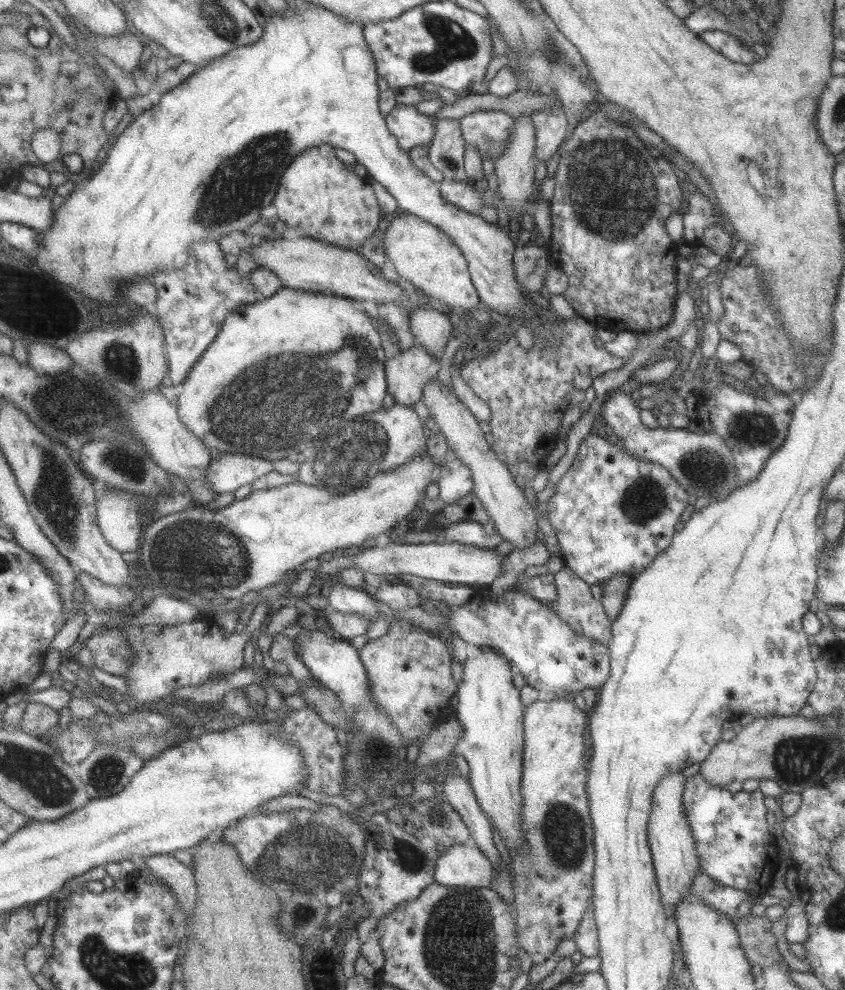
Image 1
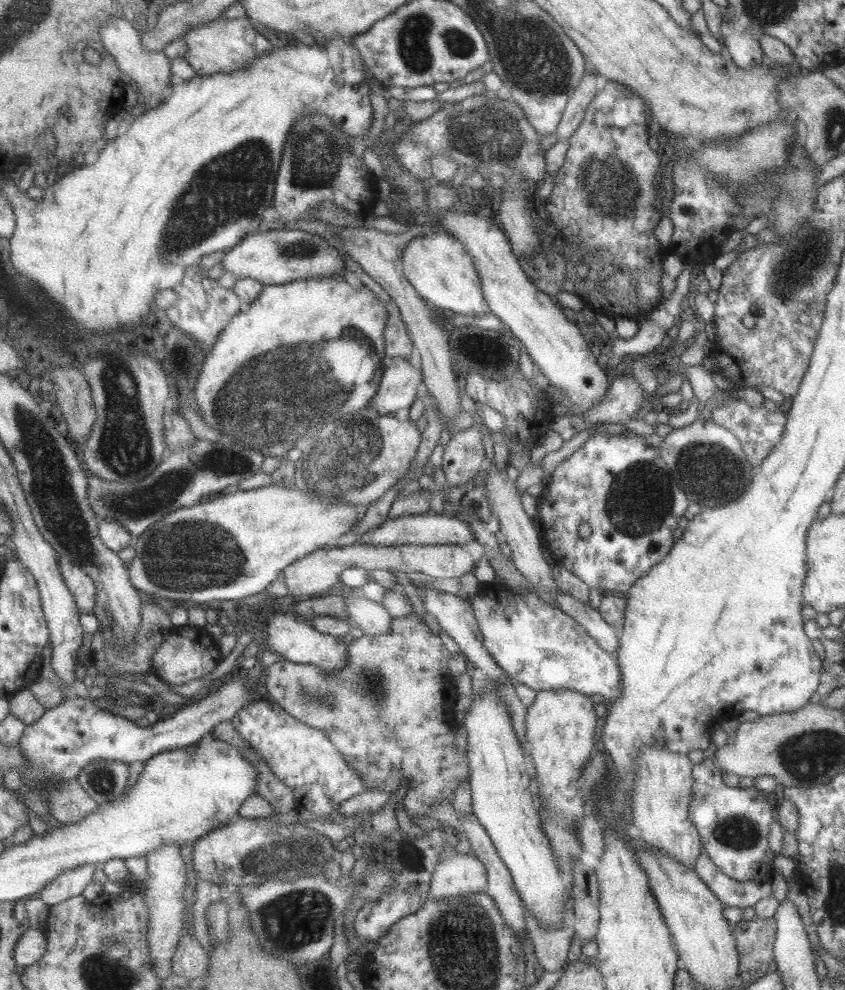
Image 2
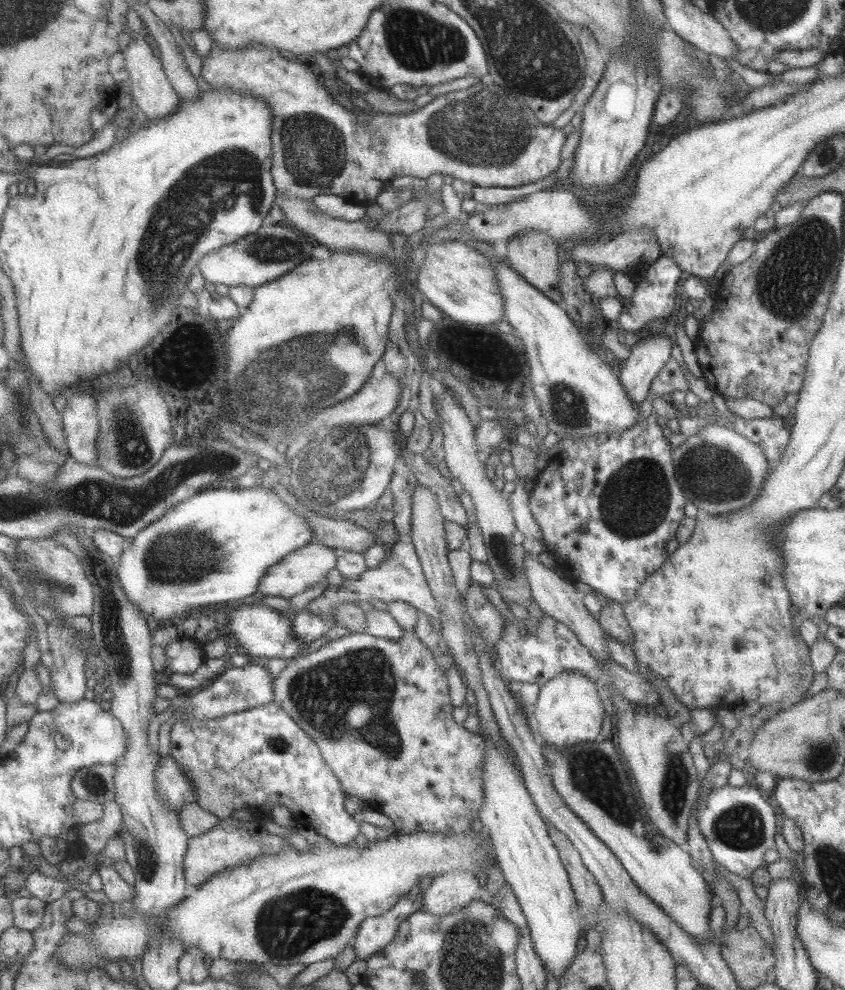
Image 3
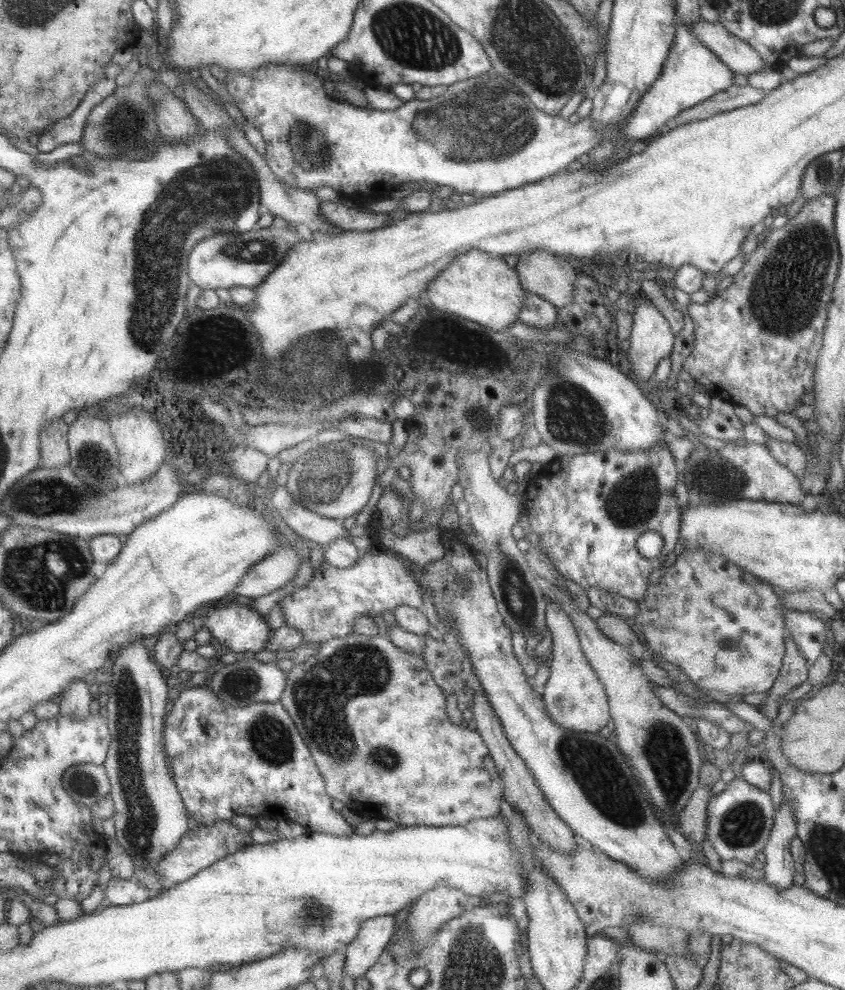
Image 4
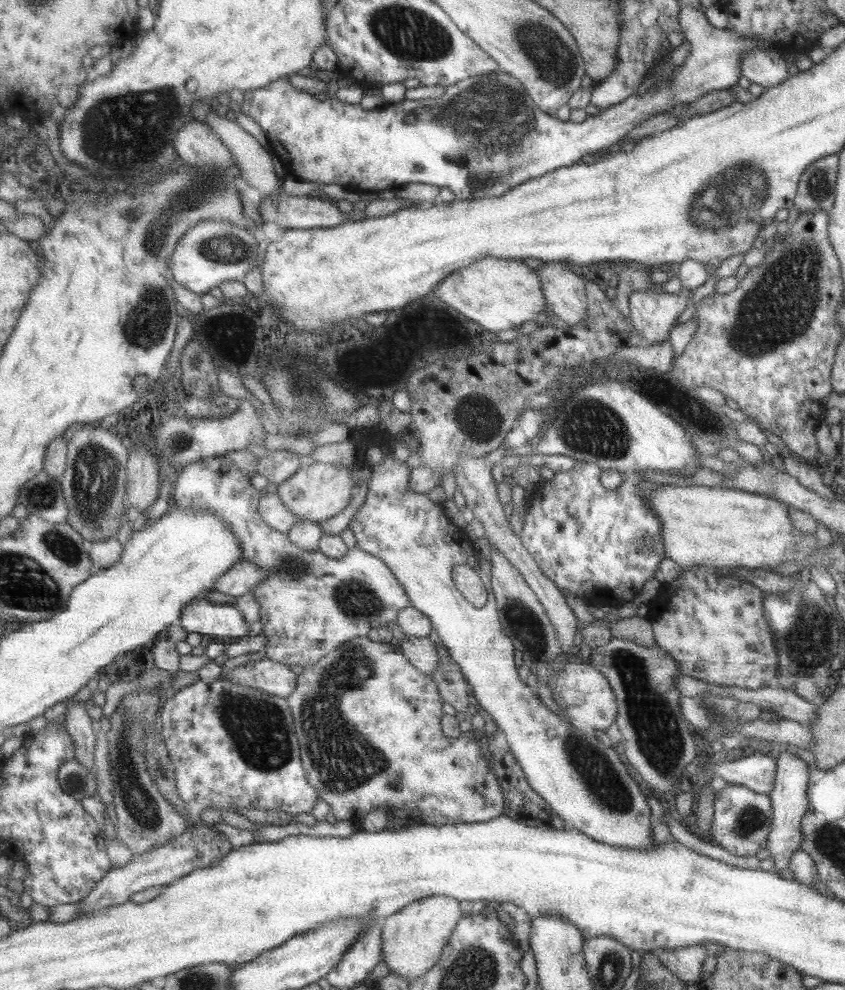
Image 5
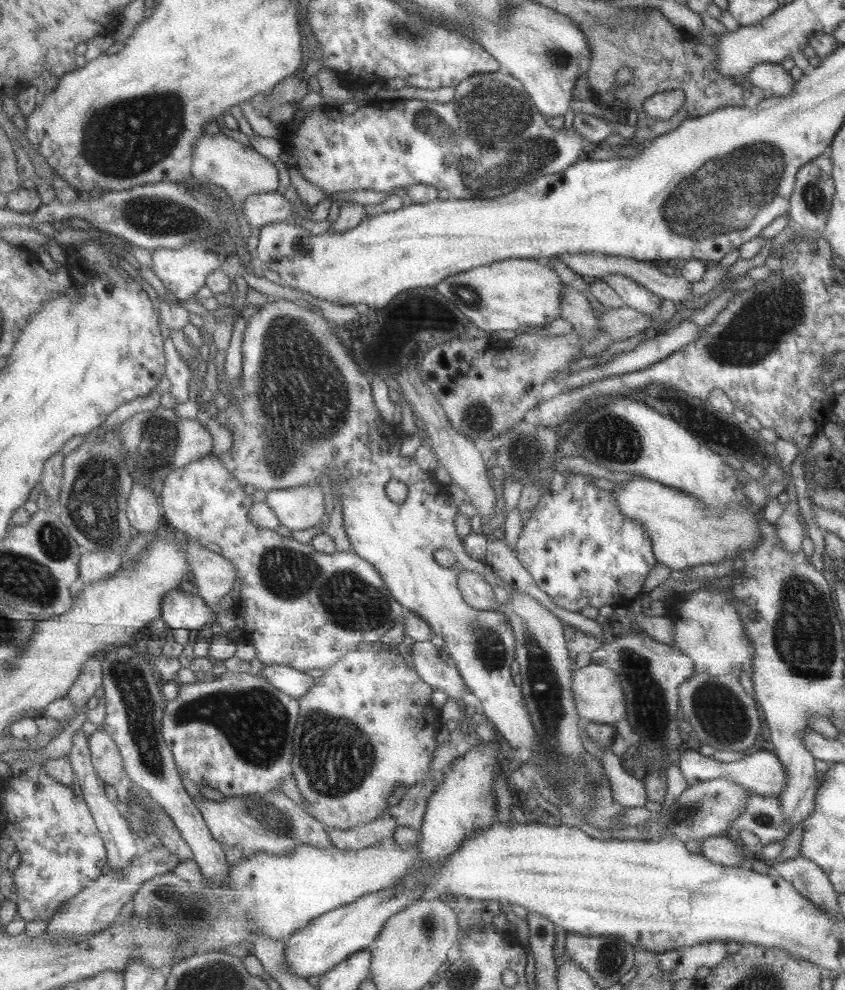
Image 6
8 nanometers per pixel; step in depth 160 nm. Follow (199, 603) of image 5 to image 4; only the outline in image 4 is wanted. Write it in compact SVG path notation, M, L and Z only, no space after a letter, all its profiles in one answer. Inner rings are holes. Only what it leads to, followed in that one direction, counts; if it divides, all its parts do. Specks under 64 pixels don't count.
M223 602L223 606L217 606L217 604L209 606L201 619L204 621L203 626L210 631L213 640L218 645L226 645L233 652L261 652L275 630L269 627L265 617L251 605L235 604L235 602L231 602L231 604Z

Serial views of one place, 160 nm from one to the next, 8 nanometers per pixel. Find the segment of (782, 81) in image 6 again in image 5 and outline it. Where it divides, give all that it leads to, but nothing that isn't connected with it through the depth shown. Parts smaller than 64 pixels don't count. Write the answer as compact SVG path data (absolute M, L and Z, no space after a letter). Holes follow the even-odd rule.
M771 49L747 51L739 61L741 76L750 83L763 86L765 90L788 77L788 66L784 57Z

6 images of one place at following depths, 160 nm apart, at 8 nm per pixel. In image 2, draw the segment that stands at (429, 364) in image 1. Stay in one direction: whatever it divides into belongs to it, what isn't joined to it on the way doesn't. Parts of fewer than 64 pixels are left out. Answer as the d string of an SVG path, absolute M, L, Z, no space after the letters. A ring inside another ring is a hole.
M393 357L387 360L384 380L375 394L371 406L364 413L370 415L391 415L403 408L411 409L422 374L406 358Z

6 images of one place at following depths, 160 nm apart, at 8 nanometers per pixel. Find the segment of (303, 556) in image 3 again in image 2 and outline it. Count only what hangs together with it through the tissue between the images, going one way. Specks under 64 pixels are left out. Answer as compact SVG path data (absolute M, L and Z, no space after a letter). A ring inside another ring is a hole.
M359 543L357 545L331 547L315 550L315 553L295 561L283 572L281 580L286 585L289 594L293 597L309 594L317 596L331 586L342 583L342 572L349 567L363 567L367 570L379 569L397 570L404 573L418 572L427 574L433 578L453 578L463 576L474 569L474 562L470 555L464 552L460 546L451 544L441 545L411 545L405 544L399 547L377 547Z

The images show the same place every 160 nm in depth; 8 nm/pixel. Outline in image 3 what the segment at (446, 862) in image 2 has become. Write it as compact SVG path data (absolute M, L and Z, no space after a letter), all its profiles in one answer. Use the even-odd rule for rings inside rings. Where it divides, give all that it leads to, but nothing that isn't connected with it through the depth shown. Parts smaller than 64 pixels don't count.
M453 872L433 877L429 888L423 892L422 909L435 916L451 914L471 903L478 891L478 878L469 873Z

